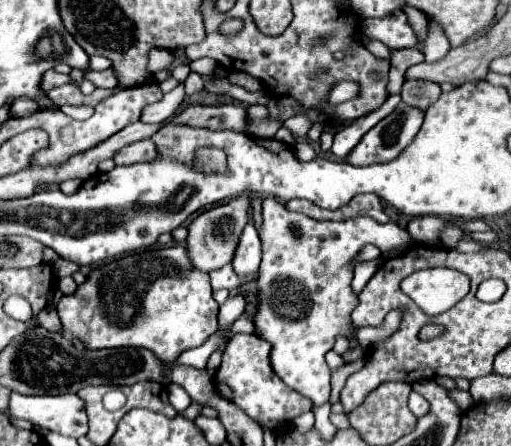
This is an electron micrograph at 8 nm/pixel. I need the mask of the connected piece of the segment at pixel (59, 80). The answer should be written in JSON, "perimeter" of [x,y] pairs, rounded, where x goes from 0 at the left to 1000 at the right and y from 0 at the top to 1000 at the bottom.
{"perimeter":[[[90,157],[90,161],[86,161],[86,175],[82,175],[82,184],[78,184],[78,197],[94,206],[94,202],[102,202],[102,197],[110,197],[110,193],[129,188],[129,184],[137,184],[137,170],[133,170],[133,166],[114,166],[110,157]]]}

